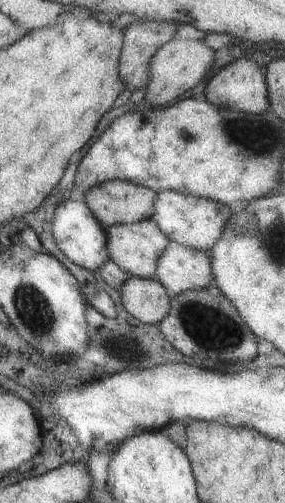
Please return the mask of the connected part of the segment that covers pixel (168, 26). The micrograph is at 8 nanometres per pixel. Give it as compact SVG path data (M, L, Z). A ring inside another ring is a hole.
M143 20L132 22L121 30L118 75L125 89L134 92L146 87L148 62L162 44L175 38L176 23Z

